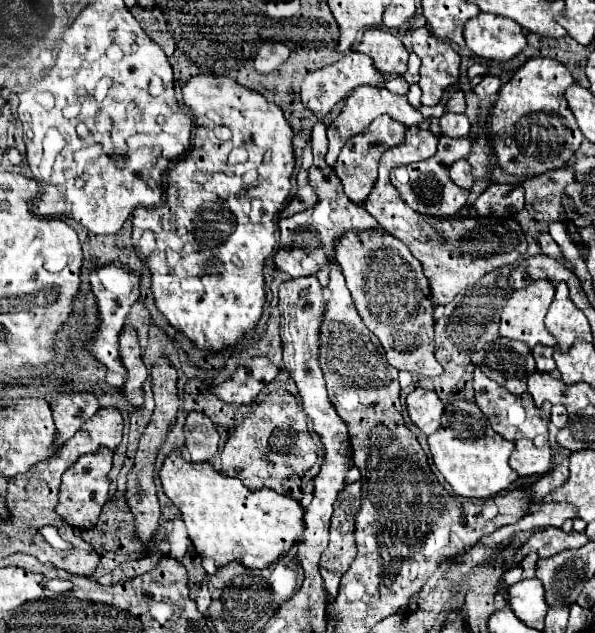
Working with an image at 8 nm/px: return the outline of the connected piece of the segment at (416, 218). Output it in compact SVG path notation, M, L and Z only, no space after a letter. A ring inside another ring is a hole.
M409 127L405 143L401 147L393 147L393 151L387 151L381 157L379 177L371 193L363 201L367 213L371 213L387 233L391 233L401 243L405 243L411 255L421 261L423 273L429 279L429 287L431 287L431 303L435 307L451 303L455 295L459 295L465 287L477 283L483 275L495 271L497 267L515 263L527 249L527 239L513 217L431 219L413 211L397 195L397 189L389 181L389 171L395 167L393 163L411 163L411 161L429 159L437 151L437 141L439 139L433 133L421 131L419 127ZM445 255L453 255L453 257L445 257ZM445 259L453 259L453 263L447 263Z

